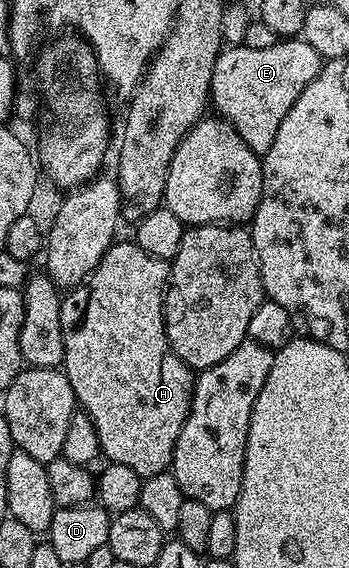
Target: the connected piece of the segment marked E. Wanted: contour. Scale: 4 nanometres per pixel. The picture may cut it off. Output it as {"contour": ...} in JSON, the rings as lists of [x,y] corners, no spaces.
{"contour":[[[286,37],[268,45],[268,49],[248,49],[230,45],[216,57],[210,82],[210,103],[244,137],[244,145],[260,157],[272,149],[280,121],[288,117],[288,109],[300,93],[318,76],[320,60],[316,49],[301,37]]]}

